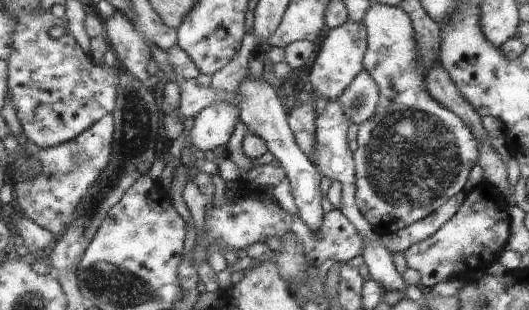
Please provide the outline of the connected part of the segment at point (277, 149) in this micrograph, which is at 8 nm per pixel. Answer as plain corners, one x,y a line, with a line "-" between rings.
251,74
244,80
240,93
241,118
248,126
249,132
261,136
266,140
268,149
280,160
286,168
293,186
294,196
300,206
300,216
304,222
314,230
320,232
324,224
324,216
328,210
324,204
324,192
322,192
322,180
324,174
321,168
309,157
296,138
294,129
289,121
289,113
284,108
282,98
278,96
277,87
269,84
264,78
255,79

